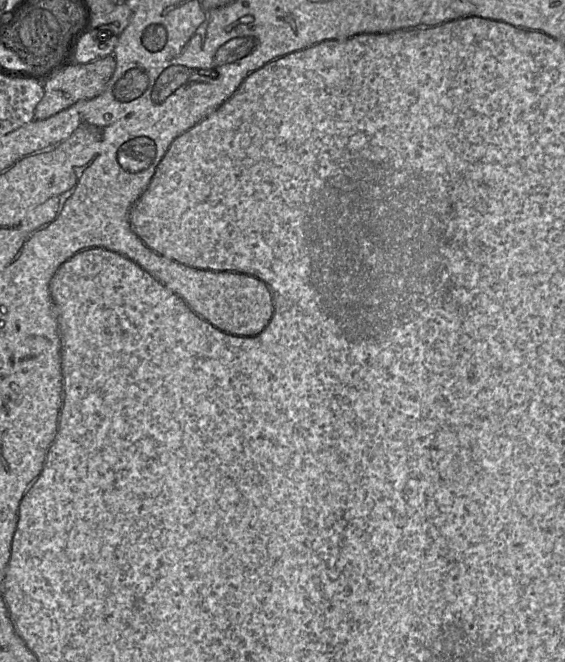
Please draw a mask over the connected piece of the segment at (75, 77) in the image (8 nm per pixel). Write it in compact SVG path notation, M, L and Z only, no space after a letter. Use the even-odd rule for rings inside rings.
M113 55L86 64L69 63L59 69L50 78L42 81L44 83L44 96L35 108L34 120L47 119L78 101L92 99L100 95L106 89L115 69L116 60Z

